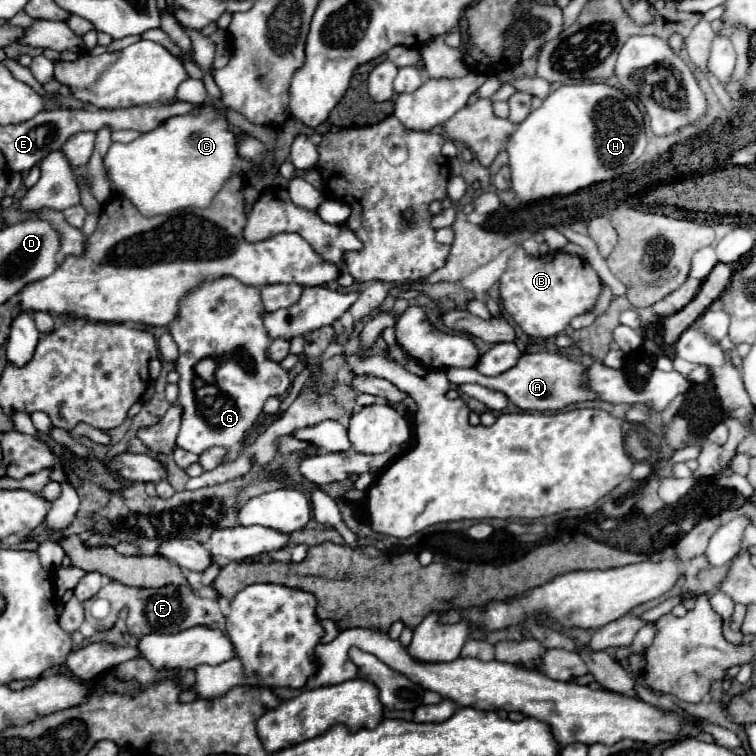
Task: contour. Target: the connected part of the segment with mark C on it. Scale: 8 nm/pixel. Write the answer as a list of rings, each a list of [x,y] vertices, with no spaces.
[[[203,106],[199,116],[173,116],[129,144],[113,142],[103,158],[107,178],[143,216],[169,214],[191,206],[207,208],[229,176],[241,172],[251,176],[257,172],[257,168],[251,168],[249,162],[237,156],[237,140],[227,128],[229,122],[211,106]]]

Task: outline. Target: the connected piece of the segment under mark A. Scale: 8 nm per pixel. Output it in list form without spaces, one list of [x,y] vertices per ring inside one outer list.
[[[537,352],[537,354],[523,354],[519,362],[499,374],[499,376],[481,376],[475,368],[449,368],[449,382],[451,384],[479,384],[495,392],[503,392],[517,408],[521,410],[559,410],[569,404],[581,402],[581,400],[593,400],[597,398],[589,388],[587,388],[587,376],[585,368],[569,358],[563,358],[559,354],[551,352]]]

